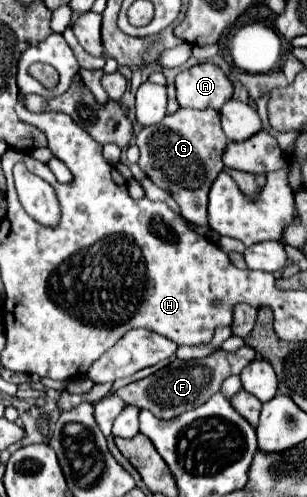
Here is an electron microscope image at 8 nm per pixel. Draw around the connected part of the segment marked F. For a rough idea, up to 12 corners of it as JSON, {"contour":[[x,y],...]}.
{"contour":[[255,350],[175,358],[115,390],[127,404],[169,418],[205,404]]}

